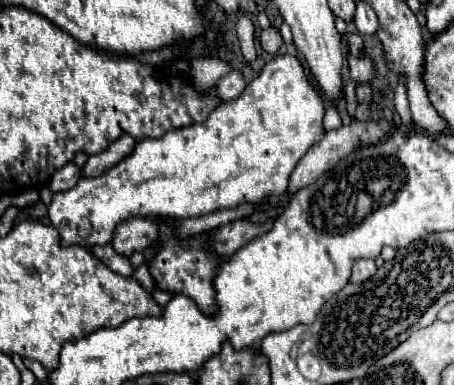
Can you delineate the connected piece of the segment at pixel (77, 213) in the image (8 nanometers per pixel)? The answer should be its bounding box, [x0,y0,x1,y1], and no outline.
[48,55,322,247]

